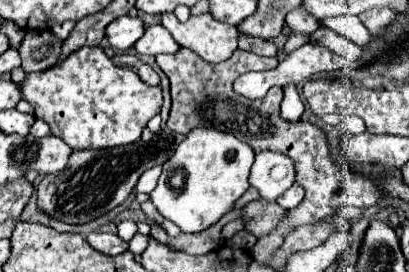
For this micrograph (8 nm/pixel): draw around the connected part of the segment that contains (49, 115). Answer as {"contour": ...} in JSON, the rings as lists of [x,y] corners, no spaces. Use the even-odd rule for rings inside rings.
{"contour":[[[101,46],[79,48],[63,64],[37,74],[27,74],[21,94],[35,108],[35,116],[51,126],[51,134],[65,140],[73,150],[113,148],[139,142],[143,128],[155,114],[159,114],[163,104],[159,86],[147,86],[133,70],[115,66]]]}

